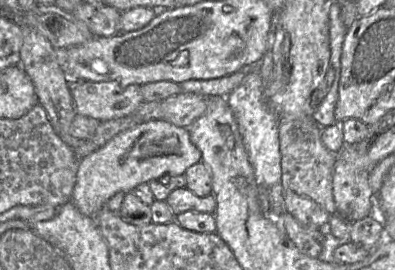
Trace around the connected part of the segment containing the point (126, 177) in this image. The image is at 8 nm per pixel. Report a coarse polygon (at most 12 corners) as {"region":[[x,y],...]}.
{"region":[[137,124],[79,162],[71,202],[114,194],[200,161],[188,128]]}

